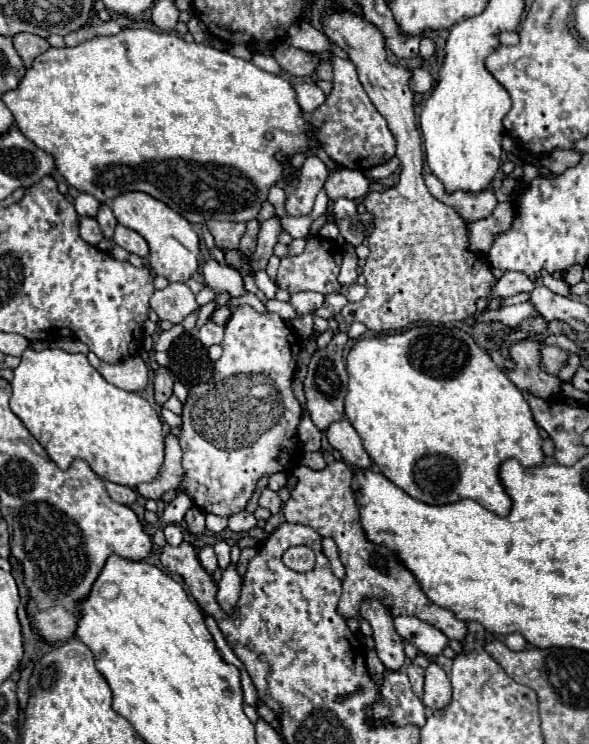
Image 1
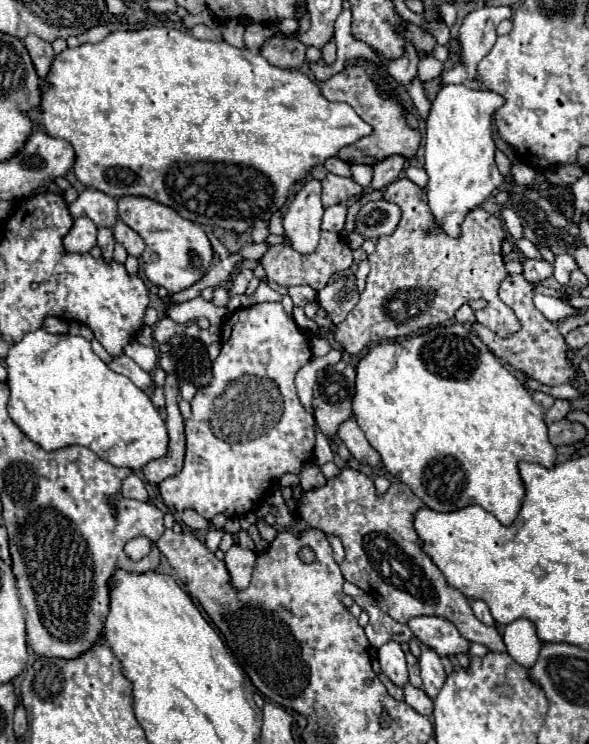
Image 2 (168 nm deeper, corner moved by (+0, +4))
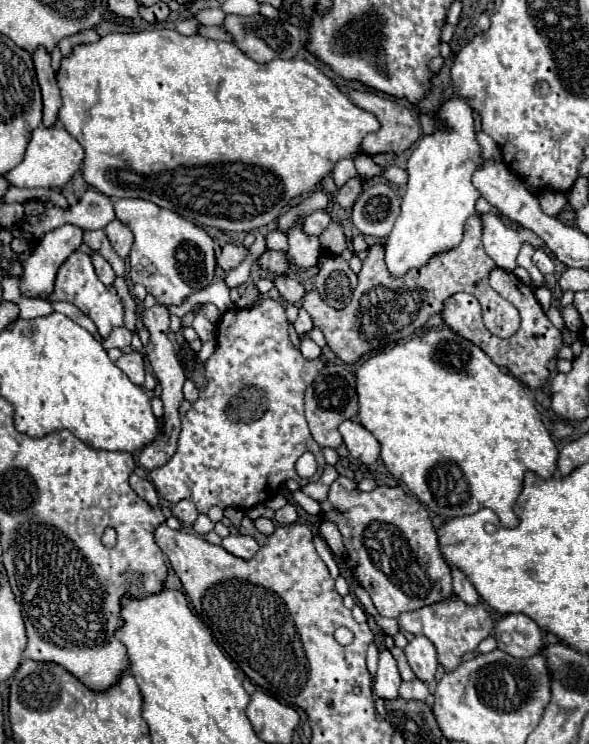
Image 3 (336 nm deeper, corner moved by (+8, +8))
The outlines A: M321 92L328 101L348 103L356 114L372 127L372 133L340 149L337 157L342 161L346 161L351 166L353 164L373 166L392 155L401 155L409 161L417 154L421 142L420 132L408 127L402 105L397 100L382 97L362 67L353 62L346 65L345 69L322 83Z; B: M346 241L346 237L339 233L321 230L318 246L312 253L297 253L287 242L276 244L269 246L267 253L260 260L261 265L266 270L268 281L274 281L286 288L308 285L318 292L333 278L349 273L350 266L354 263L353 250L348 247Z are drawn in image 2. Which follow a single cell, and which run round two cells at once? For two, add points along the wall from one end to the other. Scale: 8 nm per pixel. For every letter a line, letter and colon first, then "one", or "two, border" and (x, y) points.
A: one
B: one

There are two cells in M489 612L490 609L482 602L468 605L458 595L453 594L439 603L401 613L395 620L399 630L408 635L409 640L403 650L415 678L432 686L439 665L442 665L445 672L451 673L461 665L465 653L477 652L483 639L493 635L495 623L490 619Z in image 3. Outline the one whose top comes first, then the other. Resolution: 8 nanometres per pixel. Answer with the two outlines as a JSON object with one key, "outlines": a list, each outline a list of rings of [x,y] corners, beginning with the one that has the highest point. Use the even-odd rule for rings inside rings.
{"outlines":[[[[453,594],[439,603],[401,613],[395,620],[399,630],[405,635],[428,637],[436,649],[439,665],[442,665],[445,672],[451,673],[461,665],[465,653],[477,652],[478,645],[483,639],[493,635],[495,623],[490,619],[489,612],[490,609],[487,609],[482,602],[468,605],[458,595]]],[[[408,635],[408,643],[404,646],[404,654],[415,678],[434,685],[435,675],[439,667],[437,652],[432,641],[424,635]]]]}

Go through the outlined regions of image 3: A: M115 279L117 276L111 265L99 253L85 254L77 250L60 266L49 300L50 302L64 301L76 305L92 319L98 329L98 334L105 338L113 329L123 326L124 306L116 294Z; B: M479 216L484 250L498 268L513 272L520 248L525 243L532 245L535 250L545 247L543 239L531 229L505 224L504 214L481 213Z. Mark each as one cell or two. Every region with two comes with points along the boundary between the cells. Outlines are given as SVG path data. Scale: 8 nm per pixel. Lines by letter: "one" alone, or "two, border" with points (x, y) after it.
A: two, border (89, 254), (95, 274), (106, 285), (113, 285)
B: one

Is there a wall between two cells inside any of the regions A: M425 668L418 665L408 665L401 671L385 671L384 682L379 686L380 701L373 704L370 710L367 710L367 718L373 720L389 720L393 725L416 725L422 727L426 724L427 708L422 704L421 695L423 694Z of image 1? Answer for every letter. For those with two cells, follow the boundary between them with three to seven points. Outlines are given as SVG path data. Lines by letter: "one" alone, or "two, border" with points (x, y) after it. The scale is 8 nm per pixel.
A: two, border (404, 670), (411, 689), (420, 698)

